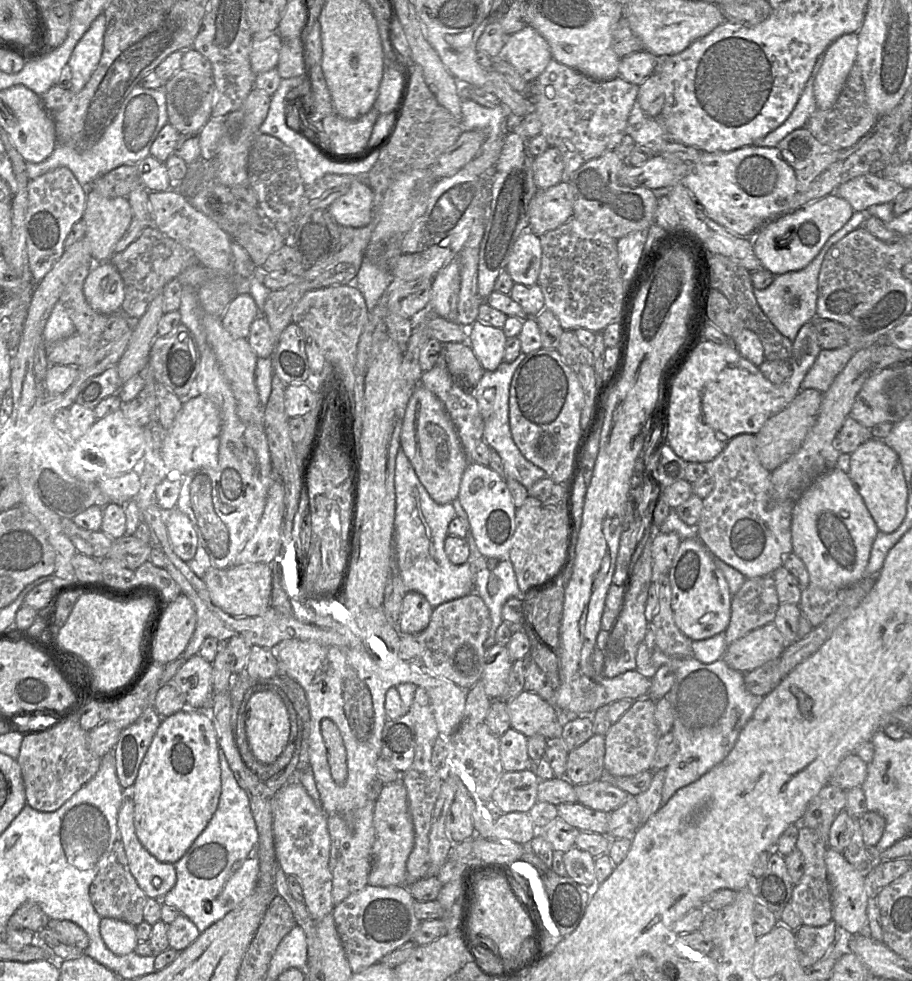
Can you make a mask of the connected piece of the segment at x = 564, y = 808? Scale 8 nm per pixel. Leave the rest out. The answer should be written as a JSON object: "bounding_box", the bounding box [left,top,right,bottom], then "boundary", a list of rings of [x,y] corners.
{"bounding_box":[556,803,609,835],"boundary":[[[578,803],[560,804],[556,807],[557,817],[575,828],[578,832],[606,835],[609,814],[594,811]]]}

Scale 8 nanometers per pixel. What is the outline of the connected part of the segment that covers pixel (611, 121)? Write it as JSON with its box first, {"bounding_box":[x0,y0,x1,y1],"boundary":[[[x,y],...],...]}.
{"bounding_box":[535,59,639,182],"boundary":[[[554,59],[536,81],[539,93],[535,112],[541,122],[541,135],[550,147],[561,152],[564,162],[561,182],[570,182],[580,166],[621,143],[639,86],[619,75],[605,81],[594,80]]]}

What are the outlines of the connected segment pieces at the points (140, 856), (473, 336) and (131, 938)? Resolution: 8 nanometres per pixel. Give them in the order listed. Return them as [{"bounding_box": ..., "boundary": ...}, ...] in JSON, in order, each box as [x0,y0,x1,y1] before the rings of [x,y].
[{"bounding_box":[117,791,176,899],"boundary":[[[126,791],[117,823],[132,875],[148,898],[162,899],[176,884],[176,869],[174,864],[156,859],[139,841],[134,825],[134,801]]]},{"bounding_box":[467,321,506,372],"boundary":[[[475,321],[467,330],[467,343],[484,372],[493,372],[503,362],[506,336],[503,329]]]},{"bounding_box":[100,918,139,956],"boundary":[[[114,918],[101,919],[100,933],[108,949],[119,956],[134,952],[139,943],[136,926]]]}]

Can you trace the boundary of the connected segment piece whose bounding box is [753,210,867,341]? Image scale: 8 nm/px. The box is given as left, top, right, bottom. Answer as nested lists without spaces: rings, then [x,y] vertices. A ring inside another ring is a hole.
[[[866,211],[853,213],[848,222],[826,241],[817,256],[803,269],[776,275],[772,283],[765,289],[753,289],[758,305],[775,328],[785,337],[793,341],[800,328],[816,318],[818,297],[818,276],[823,259],[828,250],[848,233],[864,225]]]

